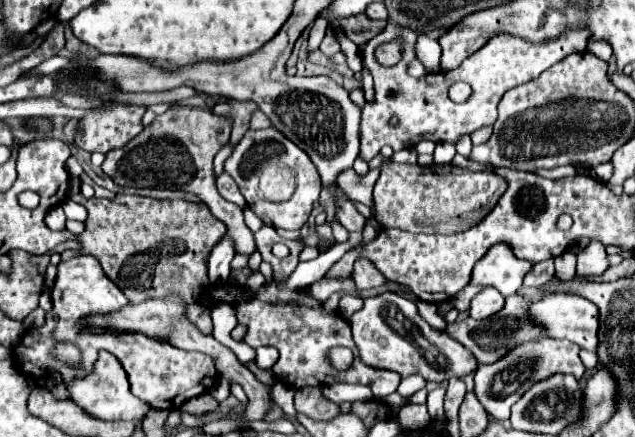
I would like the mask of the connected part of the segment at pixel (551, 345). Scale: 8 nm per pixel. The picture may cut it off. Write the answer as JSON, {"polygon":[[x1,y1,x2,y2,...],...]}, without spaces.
{"polygon":[[541,339,537,343,523,343,511,353,507,353,503,359,491,365,479,365,475,371,475,395,479,403,485,407,485,411,499,421,509,419,511,415,511,405,539,379,545,379,553,373,573,373,577,379,583,377,585,365,579,357,579,345,561,341,561,339]]}

